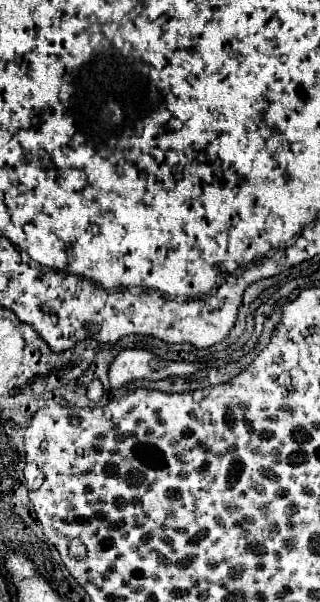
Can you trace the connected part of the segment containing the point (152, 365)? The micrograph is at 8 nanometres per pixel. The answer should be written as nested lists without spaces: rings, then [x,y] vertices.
[[[123,350],[109,368],[109,382],[113,390],[137,380],[151,380],[157,382],[169,376],[185,376],[191,374],[195,368],[185,368],[175,362],[161,360],[147,350]]]

